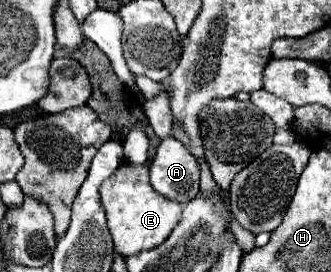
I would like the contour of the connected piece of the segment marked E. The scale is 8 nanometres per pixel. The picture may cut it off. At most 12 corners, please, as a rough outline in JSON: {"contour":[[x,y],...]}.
{"contour":[[127,160],[99,188],[115,252],[155,248],[181,204]]}

